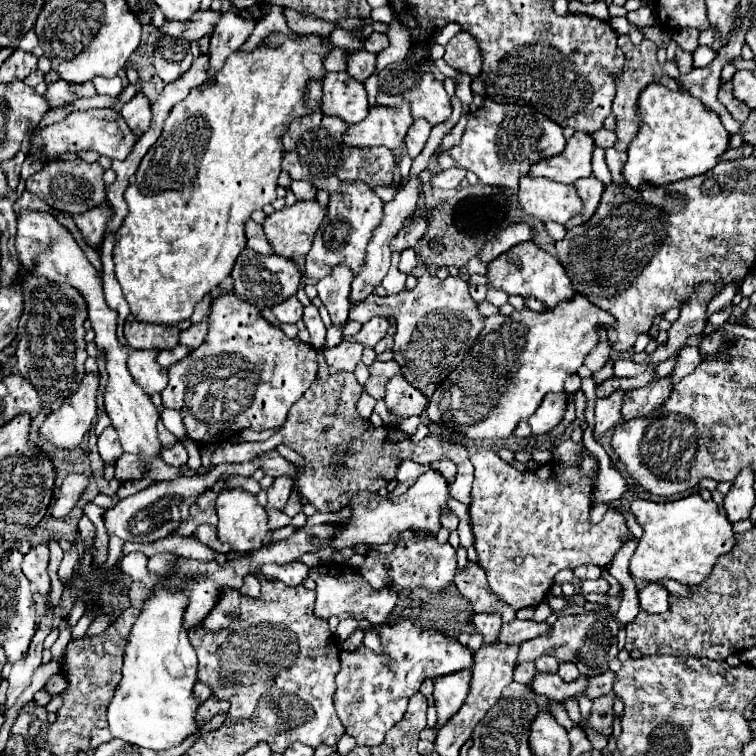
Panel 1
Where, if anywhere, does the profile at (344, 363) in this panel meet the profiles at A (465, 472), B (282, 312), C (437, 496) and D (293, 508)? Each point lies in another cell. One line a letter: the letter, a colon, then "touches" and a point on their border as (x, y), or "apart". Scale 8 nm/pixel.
A: touches (327, 367)
B: apart
C: apart
D: apart

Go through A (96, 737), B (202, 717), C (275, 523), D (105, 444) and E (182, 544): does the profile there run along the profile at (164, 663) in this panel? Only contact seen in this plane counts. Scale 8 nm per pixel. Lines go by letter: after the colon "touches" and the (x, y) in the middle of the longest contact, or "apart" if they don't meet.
A: touches (110, 733)
B: touches (195, 718)
C: apart
D: apart
E: touches (165, 552)

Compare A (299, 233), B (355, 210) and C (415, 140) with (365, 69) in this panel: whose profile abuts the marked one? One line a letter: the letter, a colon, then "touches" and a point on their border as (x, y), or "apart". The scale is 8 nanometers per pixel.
A: apart
B: apart
C: apart

